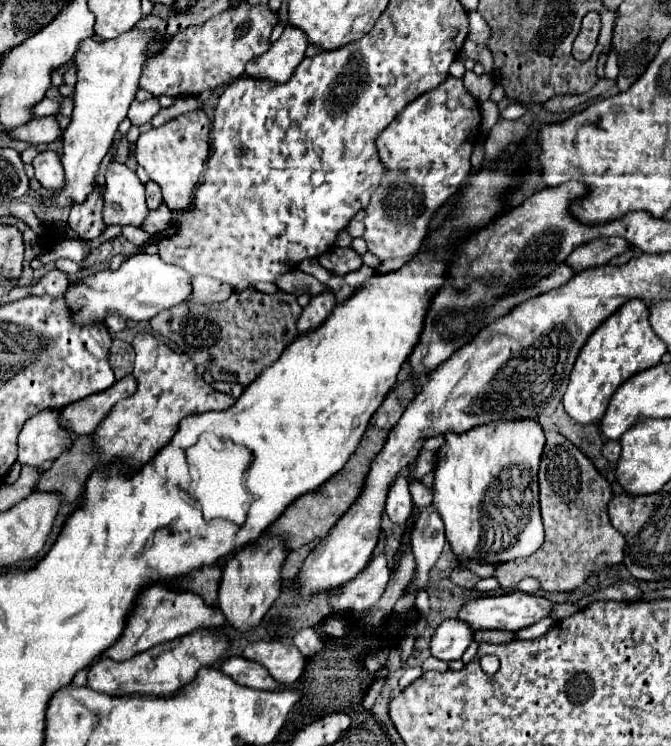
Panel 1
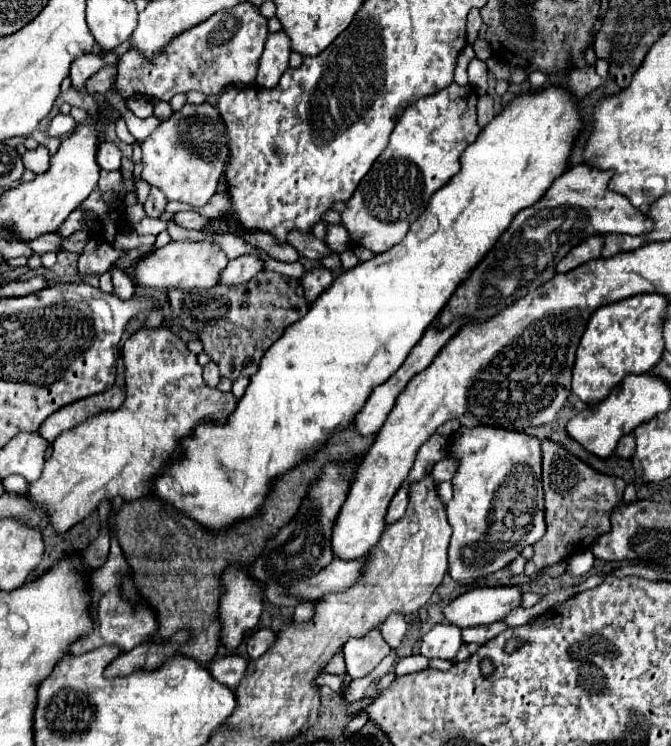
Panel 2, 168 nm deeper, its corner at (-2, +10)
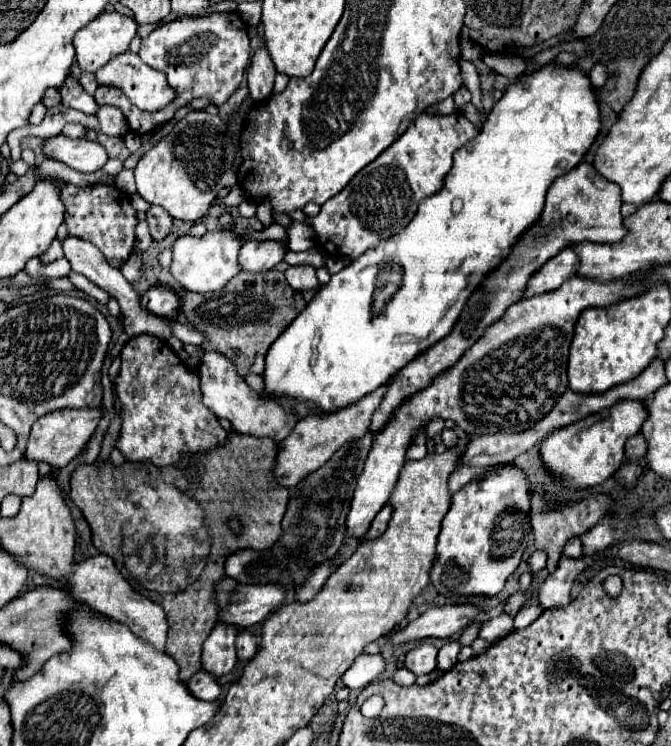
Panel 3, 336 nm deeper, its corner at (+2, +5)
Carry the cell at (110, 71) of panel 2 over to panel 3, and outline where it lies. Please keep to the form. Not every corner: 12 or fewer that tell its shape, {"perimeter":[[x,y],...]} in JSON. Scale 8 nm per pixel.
{"perimeter":[[121,53],[97,73],[139,109],[173,101],[163,73],[137,53]]}

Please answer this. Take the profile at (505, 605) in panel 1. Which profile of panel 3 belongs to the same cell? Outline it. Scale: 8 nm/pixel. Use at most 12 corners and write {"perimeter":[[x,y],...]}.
{"perimeter":[[471,603],[429,607],[391,633],[393,643],[453,637],[481,609]]}

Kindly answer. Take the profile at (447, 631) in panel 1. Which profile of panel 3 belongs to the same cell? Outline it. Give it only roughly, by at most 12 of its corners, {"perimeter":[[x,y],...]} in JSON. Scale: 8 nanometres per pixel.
{"perimeter":[[421,643],[407,653],[405,667],[415,675],[437,667],[435,645]]}

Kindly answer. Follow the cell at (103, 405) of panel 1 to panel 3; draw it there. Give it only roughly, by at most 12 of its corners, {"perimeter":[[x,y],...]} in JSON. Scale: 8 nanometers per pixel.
{"perimeter":[[97,407],[43,415],[25,457],[61,469],[101,421]]}

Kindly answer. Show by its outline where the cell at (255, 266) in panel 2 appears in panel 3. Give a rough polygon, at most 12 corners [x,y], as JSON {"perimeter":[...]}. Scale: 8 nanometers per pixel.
{"perimeter":[[249,241],[239,251],[239,267],[265,273],[283,261],[275,241]]}

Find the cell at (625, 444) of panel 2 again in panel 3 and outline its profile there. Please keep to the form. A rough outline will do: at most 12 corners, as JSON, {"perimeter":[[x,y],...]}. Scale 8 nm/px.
{"perimeter":[[641,433],[627,439],[625,459],[639,461],[647,453]]}

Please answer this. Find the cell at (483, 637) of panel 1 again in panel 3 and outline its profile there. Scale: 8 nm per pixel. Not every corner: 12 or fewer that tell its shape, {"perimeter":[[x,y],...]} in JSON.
{"perimeter":[[447,641],[439,649],[441,671],[449,671],[457,663],[463,645]]}

